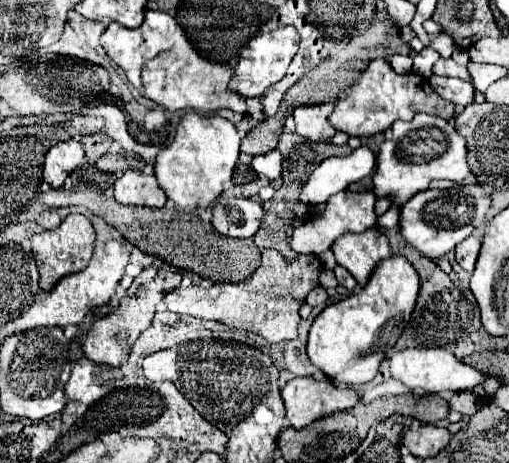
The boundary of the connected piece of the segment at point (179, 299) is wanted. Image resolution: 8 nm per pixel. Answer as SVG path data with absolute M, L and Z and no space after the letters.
M264 250L258 270L244 282L210 282L210 284L190 284L180 286L164 296L168 310L178 314L190 314L204 320L216 320L232 328L252 330L264 336L268 342L284 342L296 338L296 328L300 324L298 310L302 304L292 298L292 294L306 294L296 288L302 284L312 284L312 278L318 282L322 262L318 256L298 256L288 262L278 250Z

